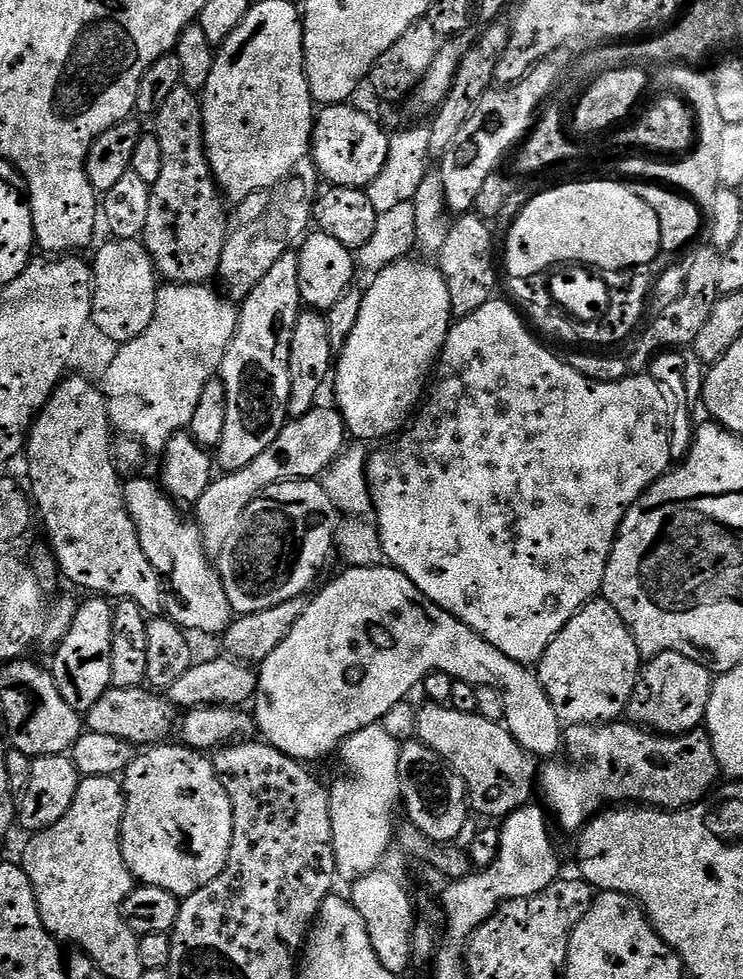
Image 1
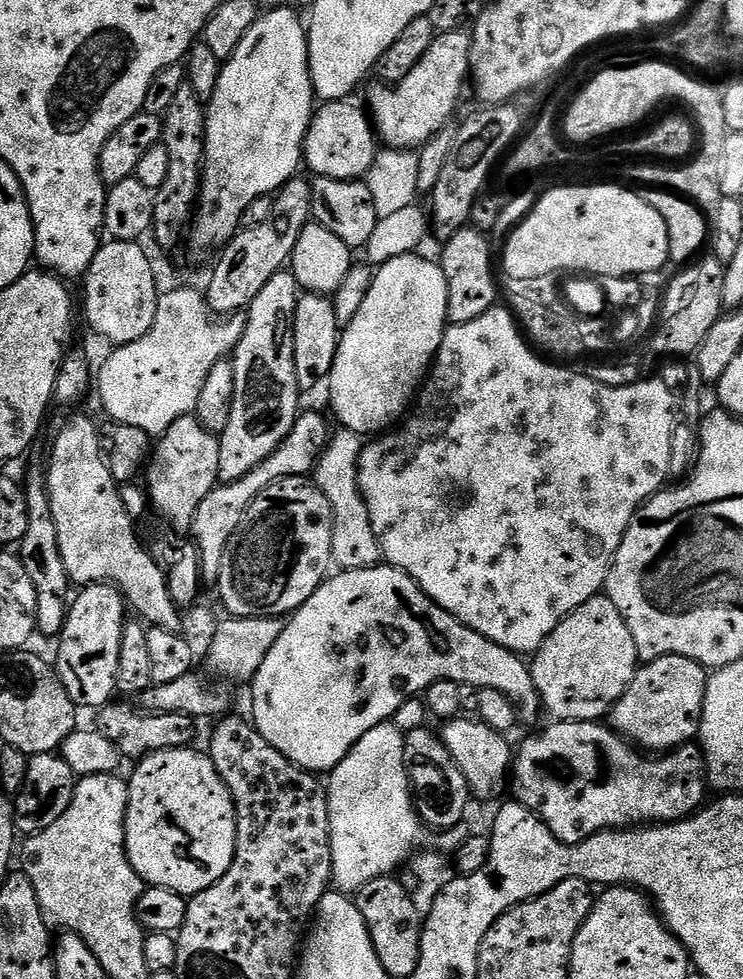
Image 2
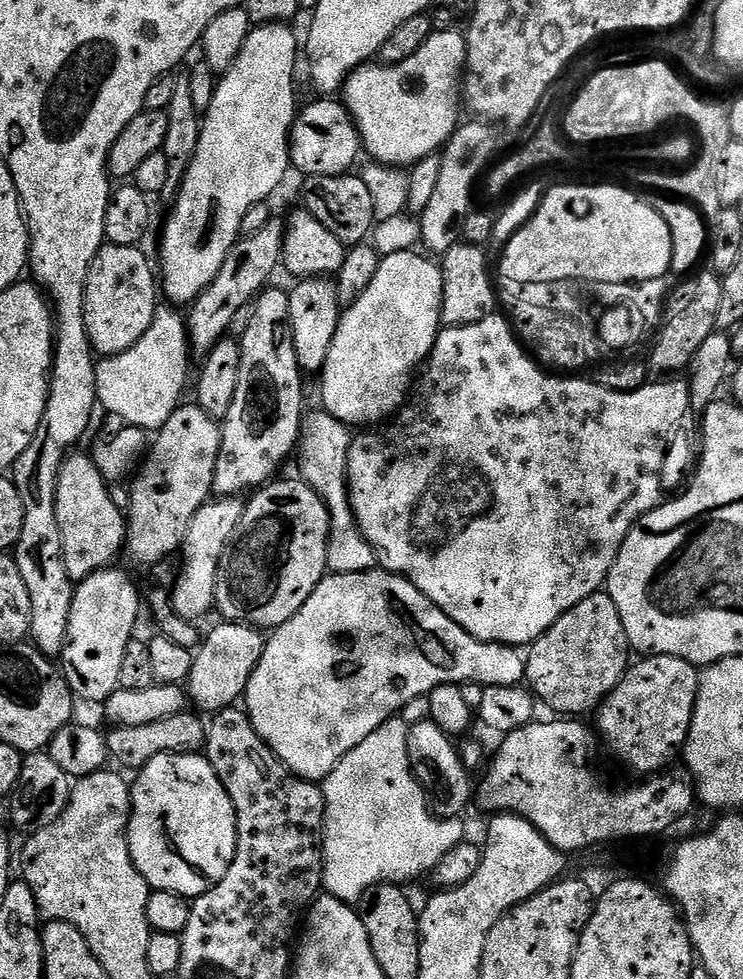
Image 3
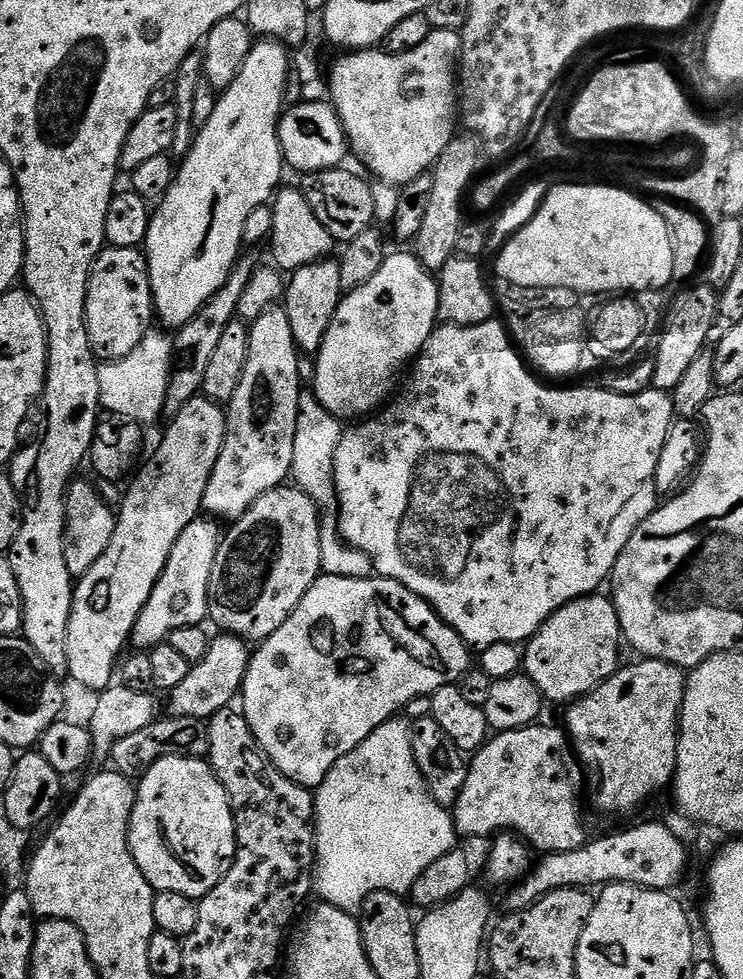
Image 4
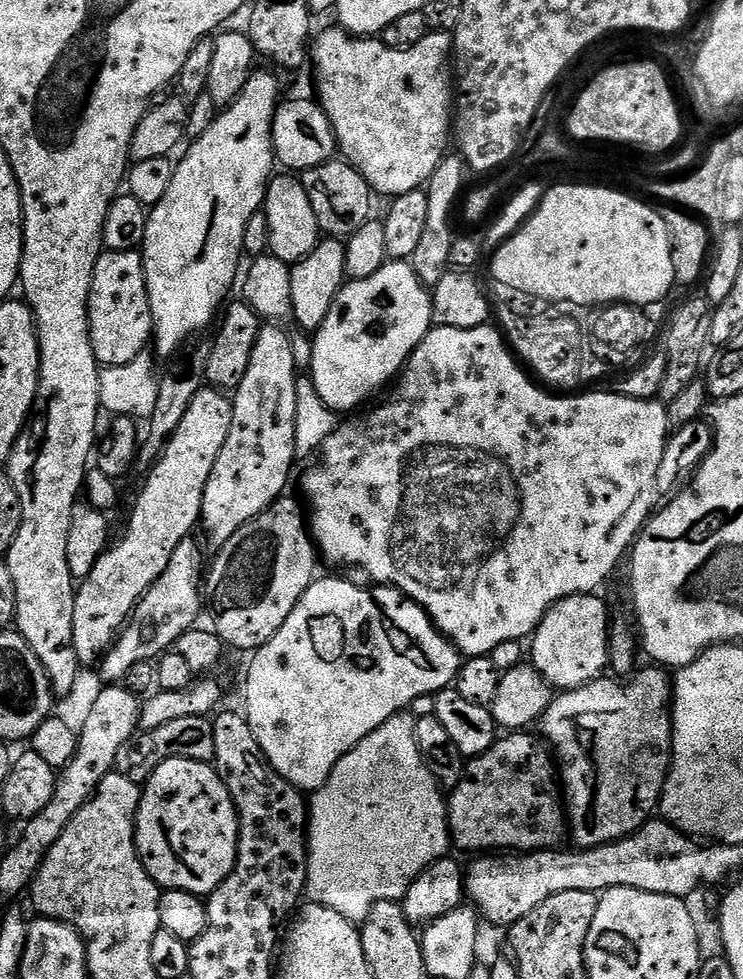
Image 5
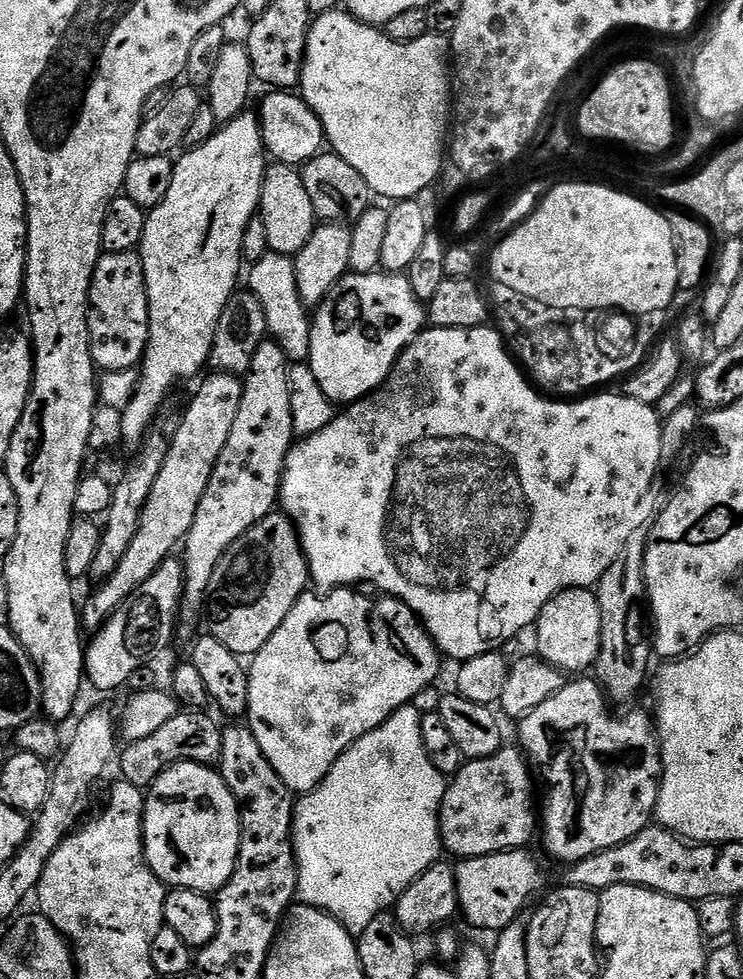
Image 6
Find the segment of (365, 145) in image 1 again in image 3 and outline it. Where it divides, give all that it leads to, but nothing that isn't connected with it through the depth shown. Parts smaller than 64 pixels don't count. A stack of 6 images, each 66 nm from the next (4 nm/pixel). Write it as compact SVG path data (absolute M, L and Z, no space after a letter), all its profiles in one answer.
M316 98L313 104L308 104L299 109L296 113L296 121L292 124L292 135L288 137L288 155L293 169L304 172L305 177L309 176L343 176L353 171L352 163L356 155L361 155L362 145L360 134L348 109L336 98Z

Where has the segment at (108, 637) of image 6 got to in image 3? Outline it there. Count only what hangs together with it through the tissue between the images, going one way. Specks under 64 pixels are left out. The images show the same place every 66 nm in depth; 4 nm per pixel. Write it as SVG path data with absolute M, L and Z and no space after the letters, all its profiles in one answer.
M240 496L212 498L209 499L208 503L202 505L198 510L198 514L194 514L194 518L190 522L190 530L186 530L186 538L182 549L184 565L180 568L180 577L176 580L176 589L171 589L170 592L172 611L182 617L183 620L196 622L199 621L199 616L204 616L208 611L210 613L213 611L216 603L216 571L220 565L222 554L228 545L228 540L234 534L238 522L242 518L244 506L245 501Z

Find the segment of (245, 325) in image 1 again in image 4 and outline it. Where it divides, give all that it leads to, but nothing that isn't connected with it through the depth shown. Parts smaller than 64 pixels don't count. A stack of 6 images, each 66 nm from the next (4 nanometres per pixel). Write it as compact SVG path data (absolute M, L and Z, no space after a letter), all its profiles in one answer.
M273 306L268 311L262 313L256 320L251 321L248 333L250 334L250 350L246 354L246 370L242 370L242 382L238 386L238 390L234 390L234 398L226 406L228 433L224 439L222 454L218 454L218 462L214 466L214 474L210 474L210 482L206 482L206 494L204 495L203 511L209 517L215 518L220 522L225 522L224 520L228 520L227 522L239 520L242 514L246 514L246 510L250 510L250 506L254 506L254 502L262 494L281 487L291 477L292 463L294 462L294 430L298 426L298 398L302 391L302 383L298 370L301 353L294 342L294 330L290 330L290 318L284 313L283 307Z

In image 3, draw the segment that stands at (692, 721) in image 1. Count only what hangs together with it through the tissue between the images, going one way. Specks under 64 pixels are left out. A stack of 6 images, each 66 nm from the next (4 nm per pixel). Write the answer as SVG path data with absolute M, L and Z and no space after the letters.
M649 656L641 659L641 664L633 663L625 672L618 686L595 709L596 728L599 739L629 768L637 772L637 777L647 778L659 774L669 767L672 759L681 755L690 734L692 711L698 698L700 672L697 665L673 656Z

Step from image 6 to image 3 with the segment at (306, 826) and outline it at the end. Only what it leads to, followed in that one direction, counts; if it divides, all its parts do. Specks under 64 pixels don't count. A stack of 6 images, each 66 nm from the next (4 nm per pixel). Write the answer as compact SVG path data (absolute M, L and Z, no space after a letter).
M399 718L387 720L382 726L378 726L378 730L374 730L374 734L370 734L370 738L364 739L363 742L358 742L358 746L354 746L354 750L350 750L350 754L346 754L341 758L338 766L334 766L334 770L322 781L324 790L324 839L322 841L324 849L324 878L322 888L329 896L356 902L359 901L360 896L367 888L375 884L407 885L407 880L416 880L423 872L424 875L431 873L436 863L442 858L442 854L450 854L450 850L454 850L454 846L458 846L465 839L463 824L465 821L463 819L442 820L429 810L428 799L424 796L424 789L420 787L412 773L410 758L406 750L407 737L408 725L403 720Z

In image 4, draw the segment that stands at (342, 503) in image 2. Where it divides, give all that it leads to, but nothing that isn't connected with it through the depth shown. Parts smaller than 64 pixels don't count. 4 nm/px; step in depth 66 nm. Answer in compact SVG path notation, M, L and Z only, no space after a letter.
M301 391L298 398L298 426L294 430L294 462L291 483L316 503L320 511L320 571L334 578L369 579L373 575L372 560L362 550L350 546L340 535L340 503L334 482L334 454L342 435L341 417L335 416L317 398L315 391Z

